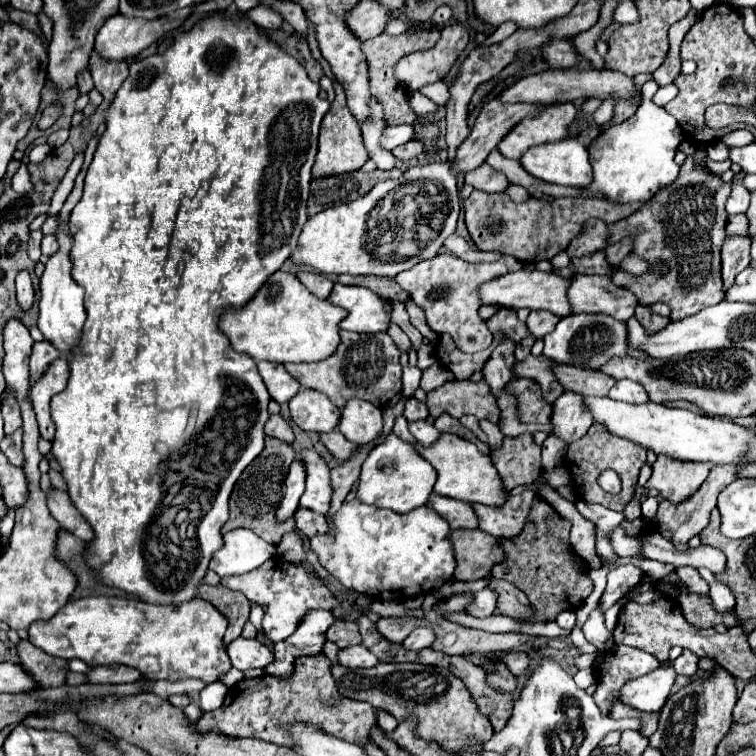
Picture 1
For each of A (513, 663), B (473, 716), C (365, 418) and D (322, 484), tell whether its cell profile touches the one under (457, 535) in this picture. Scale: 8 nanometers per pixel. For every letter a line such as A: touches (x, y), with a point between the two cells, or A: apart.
A: apart
B: apart
C: apart
D: apart

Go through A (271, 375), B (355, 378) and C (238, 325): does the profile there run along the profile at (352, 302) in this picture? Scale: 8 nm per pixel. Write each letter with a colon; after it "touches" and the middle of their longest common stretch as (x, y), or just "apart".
A: apart
B: touches (362, 332)
C: touches (341, 308)

